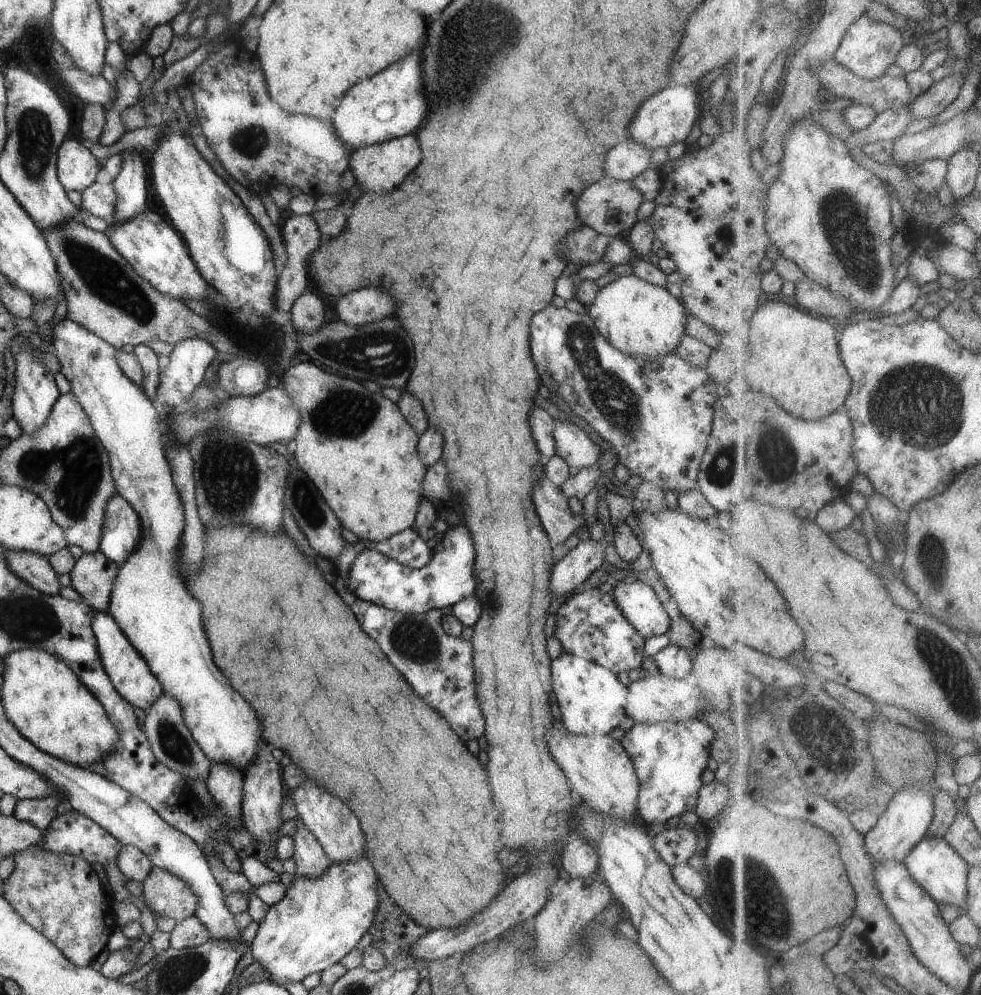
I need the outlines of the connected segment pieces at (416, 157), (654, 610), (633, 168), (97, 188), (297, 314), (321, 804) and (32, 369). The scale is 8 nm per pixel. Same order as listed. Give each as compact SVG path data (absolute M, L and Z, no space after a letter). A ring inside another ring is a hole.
M409 134L378 144L354 149L349 156L350 172L358 182L361 193L373 192L377 195L391 193L420 164L420 145L417 136Z
M641 580L632 581L627 583L626 581L620 581L616 587L610 592L613 595L616 606L622 611L622 614L626 617L626 620L645 638L650 638L656 635L664 635L669 629L670 619L666 610L660 604L660 600L656 597L654 589L650 585L643 583Z
M628 138L606 153L604 172L610 178L630 182L649 168L652 151Z
M94 181L83 191L82 207L86 208L90 214L99 216L107 221L115 211L117 194L113 182L102 184Z
M305 290L294 301L291 308L290 320L296 332L314 334L324 324L322 299Z
M310 778L293 791L292 800L299 820L312 832L332 863L351 863L364 854L364 832L360 830L358 818L346 804L336 800L336 796L320 790Z
M14 341L10 348L16 360L16 386L11 403L11 416L16 419L24 435L33 435L46 422L54 403L61 394L54 382L53 374L46 371L43 362L41 364L36 362L35 353L30 354L23 347Z

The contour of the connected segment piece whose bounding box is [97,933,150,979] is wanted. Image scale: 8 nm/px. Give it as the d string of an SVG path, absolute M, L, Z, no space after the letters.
M143 933L139 938L130 939L126 948L112 951L104 964L97 966L98 969L105 977L111 979L126 976L128 972L134 971L138 956L148 941L150 941L150 937L147 933Z

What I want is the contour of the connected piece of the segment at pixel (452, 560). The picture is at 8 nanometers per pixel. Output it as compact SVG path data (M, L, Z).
M464 526L448 527L442 541L432 551L432 558L422 568L402 566L382 553L367 550L359 553L350 567L348 588L362 600L400 611L420 614L450 608L466 596L474 594L476 578L472 572L474 546Z

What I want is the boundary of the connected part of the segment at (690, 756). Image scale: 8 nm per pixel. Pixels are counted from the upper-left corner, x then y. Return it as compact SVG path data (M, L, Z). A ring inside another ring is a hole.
M695 719L634 723L625 731L621 745L626 749L639 778L638 819L666 824L674 816L694 812L698 791L714 767L710 756L711 744L716 739L712 723Z

